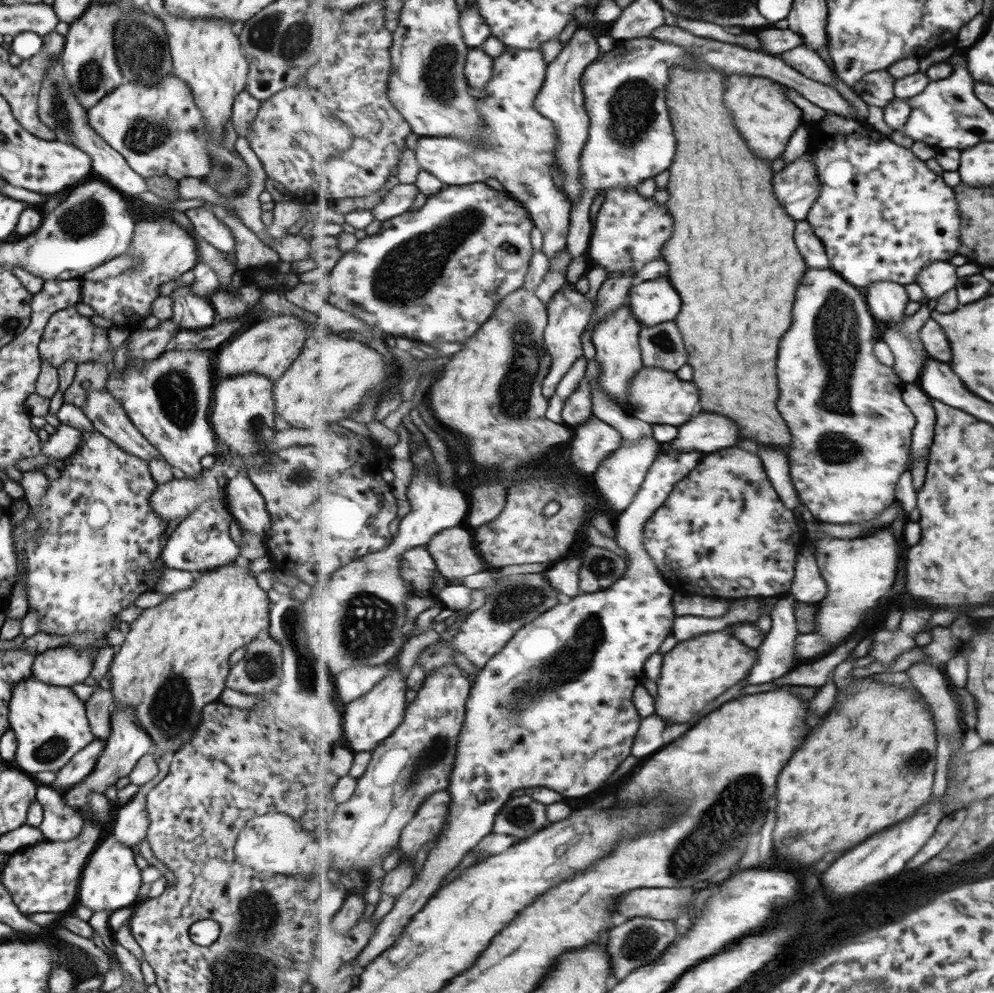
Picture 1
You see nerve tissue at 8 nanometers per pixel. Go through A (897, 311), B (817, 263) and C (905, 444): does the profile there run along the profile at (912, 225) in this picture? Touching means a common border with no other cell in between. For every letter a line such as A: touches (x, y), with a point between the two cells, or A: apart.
A: touches (885, 280)
B: touches (821, 240)
C: touches (844, 277)

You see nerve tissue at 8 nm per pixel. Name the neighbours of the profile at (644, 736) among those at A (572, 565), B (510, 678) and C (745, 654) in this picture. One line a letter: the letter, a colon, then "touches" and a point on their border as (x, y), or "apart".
A: apart
B: touches (635, 737)
C: touches (662, 717)

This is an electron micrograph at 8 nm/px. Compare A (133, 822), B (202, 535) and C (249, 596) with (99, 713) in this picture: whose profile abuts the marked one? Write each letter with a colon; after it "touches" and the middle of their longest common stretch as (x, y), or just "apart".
A: apart
B: apart
C: touches (112, 698)

